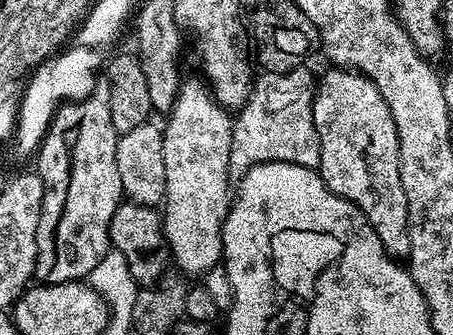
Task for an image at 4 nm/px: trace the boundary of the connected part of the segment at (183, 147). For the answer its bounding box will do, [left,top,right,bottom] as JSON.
[160,79,234,275]

